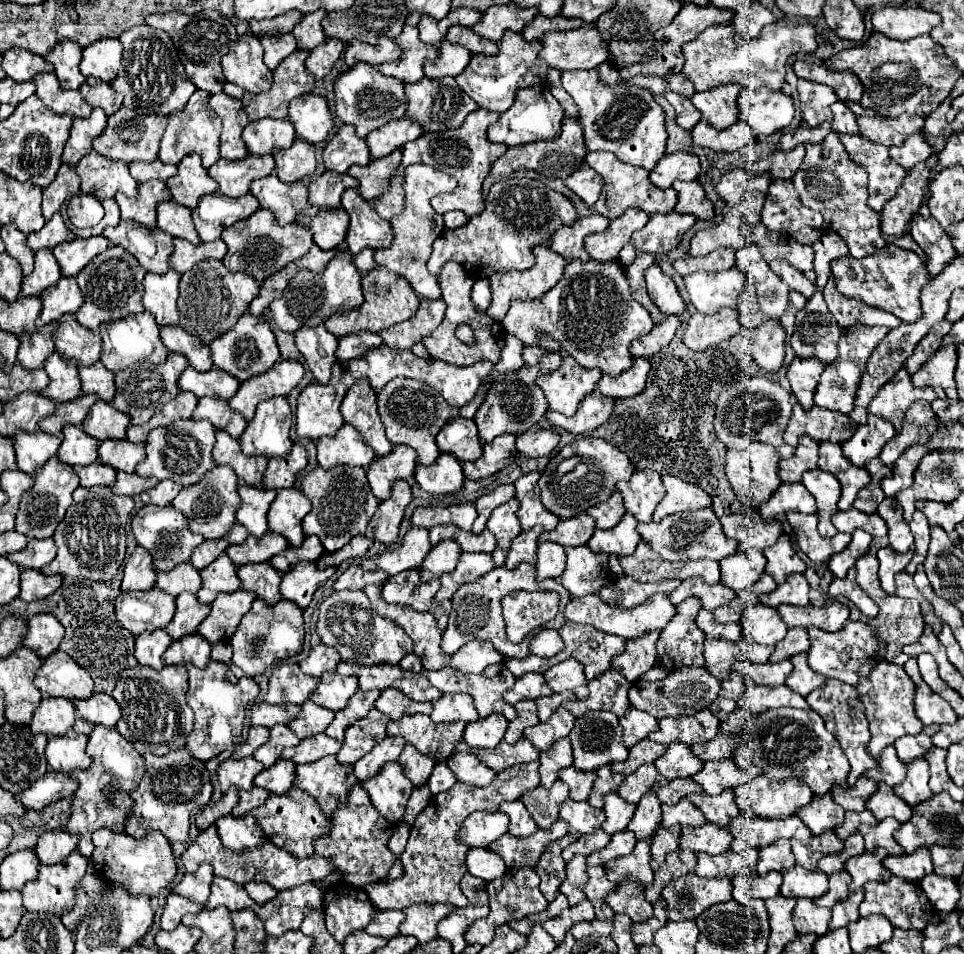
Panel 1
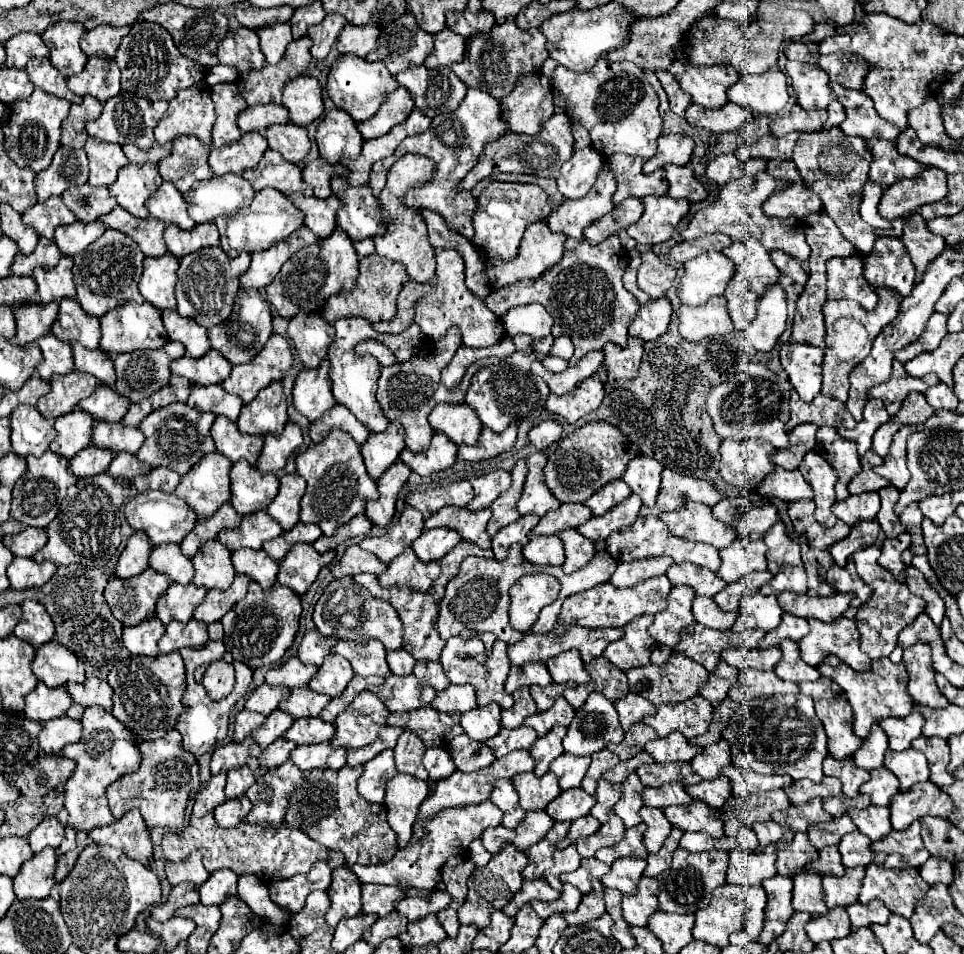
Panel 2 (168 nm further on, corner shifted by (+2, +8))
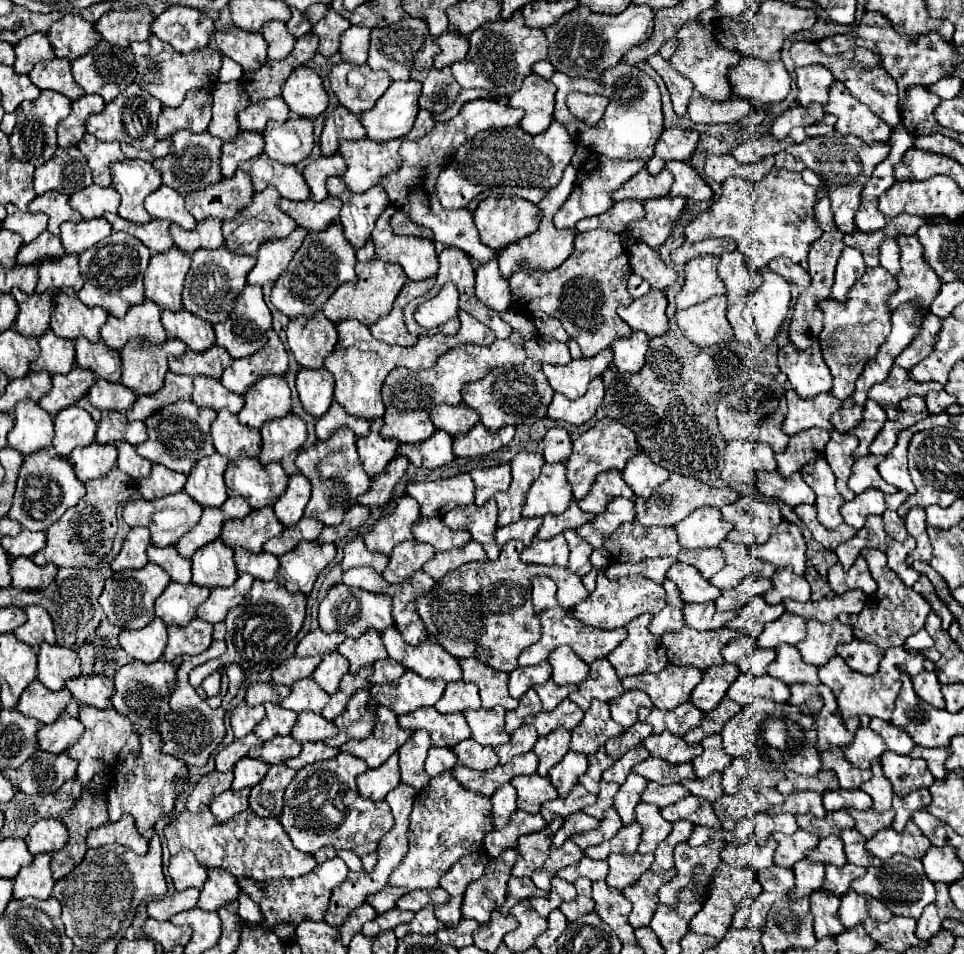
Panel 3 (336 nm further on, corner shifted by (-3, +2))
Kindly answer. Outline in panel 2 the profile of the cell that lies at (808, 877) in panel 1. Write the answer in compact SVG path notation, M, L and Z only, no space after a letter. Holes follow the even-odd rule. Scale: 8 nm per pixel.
M795 834L791 844L777 846L777 874L795 876L797 870L803 870L815 858L817 850L811 848L809 838L805 834Z

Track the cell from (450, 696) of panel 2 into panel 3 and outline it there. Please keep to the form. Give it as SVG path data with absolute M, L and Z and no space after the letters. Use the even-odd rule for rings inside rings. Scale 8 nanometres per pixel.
M458 680L458 682L448 682L442 698L434 706L442 714L452 714L452 712L464 712L464 710L476 710L482 708L478 688L470 682Z

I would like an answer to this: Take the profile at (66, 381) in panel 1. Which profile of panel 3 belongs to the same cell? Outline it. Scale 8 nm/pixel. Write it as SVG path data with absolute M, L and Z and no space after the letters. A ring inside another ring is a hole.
M46 330L40 338L40 356L30 364L32 370L46 370L48 374L68 374L74 368L74 342L58 338Z

